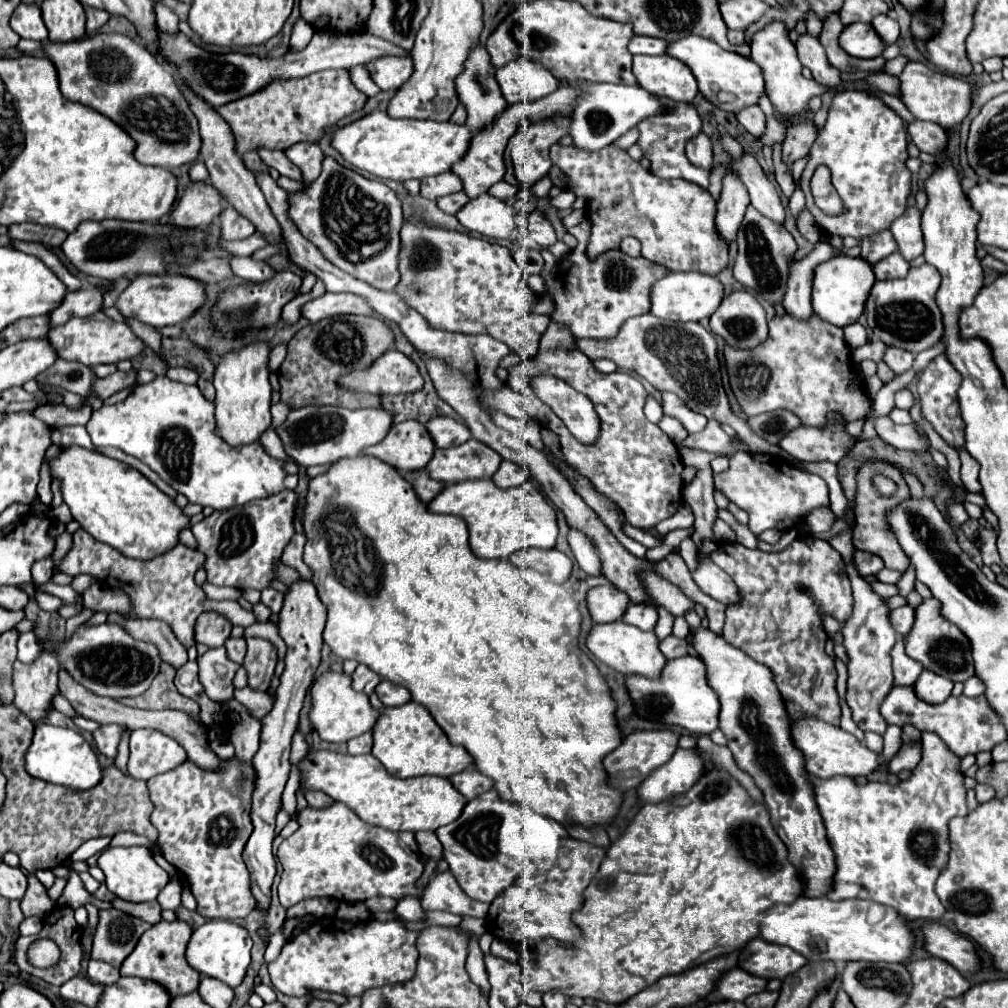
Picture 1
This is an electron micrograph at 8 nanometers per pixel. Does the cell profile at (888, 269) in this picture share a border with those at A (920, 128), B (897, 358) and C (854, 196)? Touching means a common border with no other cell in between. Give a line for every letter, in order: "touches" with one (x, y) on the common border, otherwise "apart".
A: apart
B: apart
C: apart

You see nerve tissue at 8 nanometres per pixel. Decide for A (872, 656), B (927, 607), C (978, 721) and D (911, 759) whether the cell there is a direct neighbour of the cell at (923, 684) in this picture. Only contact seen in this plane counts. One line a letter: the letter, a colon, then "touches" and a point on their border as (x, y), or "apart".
A: apart
B: touches (939, 675)
C: touches (927, 702)
D: apart

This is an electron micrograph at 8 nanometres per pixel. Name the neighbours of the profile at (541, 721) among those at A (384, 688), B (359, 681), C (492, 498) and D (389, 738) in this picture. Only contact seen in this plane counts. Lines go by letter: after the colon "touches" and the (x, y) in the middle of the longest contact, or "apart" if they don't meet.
A: touches (401, 685)
B: touches (371, 670)
C: touches (468, 532)
D: touches (444, 731)

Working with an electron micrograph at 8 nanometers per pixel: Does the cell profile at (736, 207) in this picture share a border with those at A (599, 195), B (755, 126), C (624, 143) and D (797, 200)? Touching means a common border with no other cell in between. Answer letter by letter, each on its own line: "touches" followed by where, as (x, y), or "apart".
A: touches (715, 228)
B: apart
C: apart
D: apart

